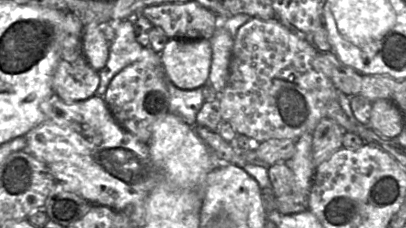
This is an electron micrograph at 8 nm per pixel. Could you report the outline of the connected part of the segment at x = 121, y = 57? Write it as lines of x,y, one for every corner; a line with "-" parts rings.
132,20
117,22
115,38
109,45
107,63
98,72
100,82
94,96
103,97
112,78
123,68
137,61
161,65
160,54
136,41

